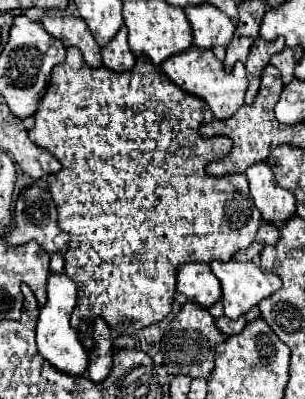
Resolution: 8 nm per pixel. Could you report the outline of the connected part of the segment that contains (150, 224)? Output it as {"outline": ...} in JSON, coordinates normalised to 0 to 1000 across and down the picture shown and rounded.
{"outline":[[[220,120],[220,145],[207,160],[174,170],[154,231],[134,246],[128,271],[108,286],[108,296],[115,296],[115,316],[95,326],[95,346],[121,366],[161,376],[207,416],[200,431],[167,436],[154,446],[154,456],[161,456],[161,481],[167,481],[174,506],[193,531],[193,571],[226,586],[226,622],[213,632],[213,687],[252,712],[252,727],[259,727],[252,732],[252,772],[239,777],[239,792],[233,792],[233,817],[252,827],[259,852],[282,877],[295,877],[308,865],[298,837],[305,837],[305,802],[318,792],[331,792],[351,807],[351,817],[364,827],[377,827],[384,837],[436,837],[475,817],[515,812],[561,782],[561,762],[567,762],[567,742],[574,742],[574,682],[580,682],[587,662],[600,662],[600,657],[692,657],[692,652],[744,657],[764,647],[770,632],[810,622],[830,607],[830,596],[849,576],[849,561],[856,561],[856,531],[843,531],[843,521],[830,511],[830,496],[816,486],[816,456],[803,451],[803,436],[698,446],[672,431],[679,406],[738,396],[751,386],[764,356],[751,351],[751,341],[711,341],[711,346],[659,341],[652,316],[666,306],[692,306],[692,296],[698,296],[672,251],[613,241],[613,231],[593,231],[593,221],[580,221],[580,211],[554,211],[554,201],[541,201],[541,190],[528,190],[528,170],[495,160],[495,150],[482,140],[449,140],[449,155],[430,175],[384,185],[344,165],[292,170],[279,160],[259,120]]]}

